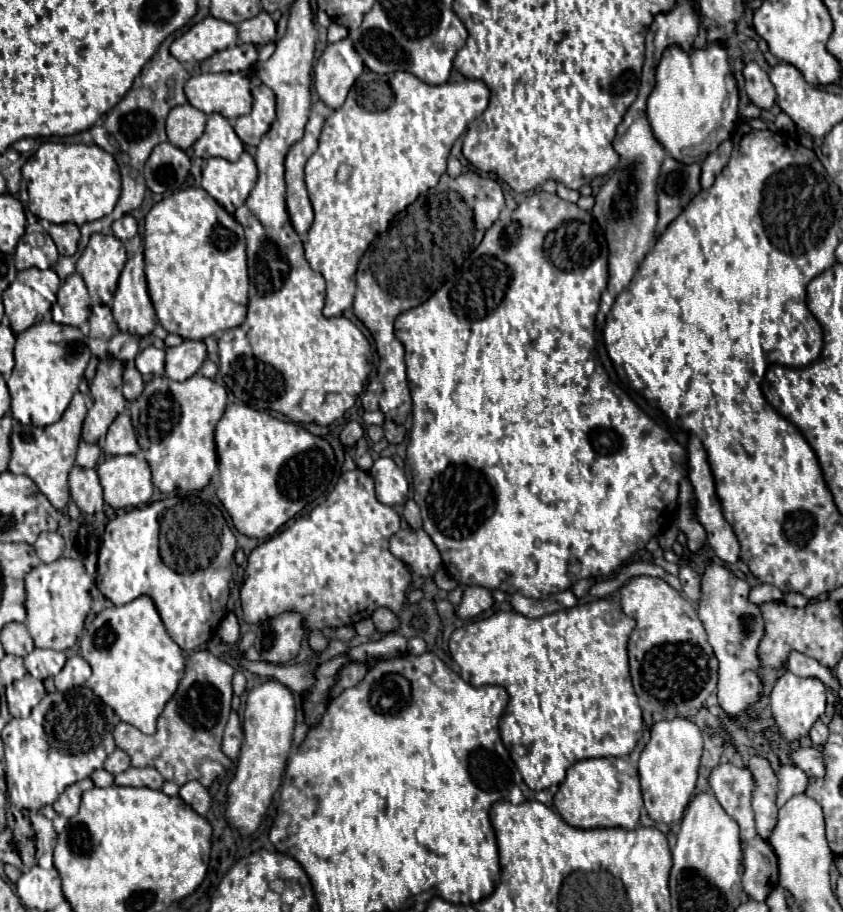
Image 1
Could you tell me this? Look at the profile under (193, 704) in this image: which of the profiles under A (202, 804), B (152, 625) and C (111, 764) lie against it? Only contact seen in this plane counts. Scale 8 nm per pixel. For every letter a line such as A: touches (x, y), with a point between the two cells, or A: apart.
A: touches (197, 781)
B: touches (163, 708)
C: touches (125, 753)

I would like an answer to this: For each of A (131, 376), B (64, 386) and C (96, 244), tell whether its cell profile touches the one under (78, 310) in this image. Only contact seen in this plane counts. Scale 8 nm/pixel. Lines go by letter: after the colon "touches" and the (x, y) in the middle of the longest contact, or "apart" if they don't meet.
A: apart
B: touches (64, 324)
C: touches (83, 280)

